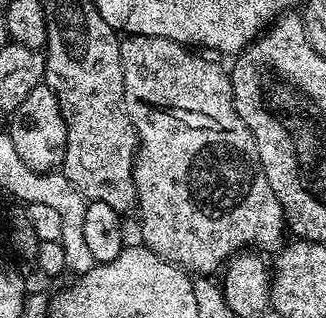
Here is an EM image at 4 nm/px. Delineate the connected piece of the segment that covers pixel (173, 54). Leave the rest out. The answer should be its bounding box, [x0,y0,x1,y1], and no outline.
[119,34,285,276]

